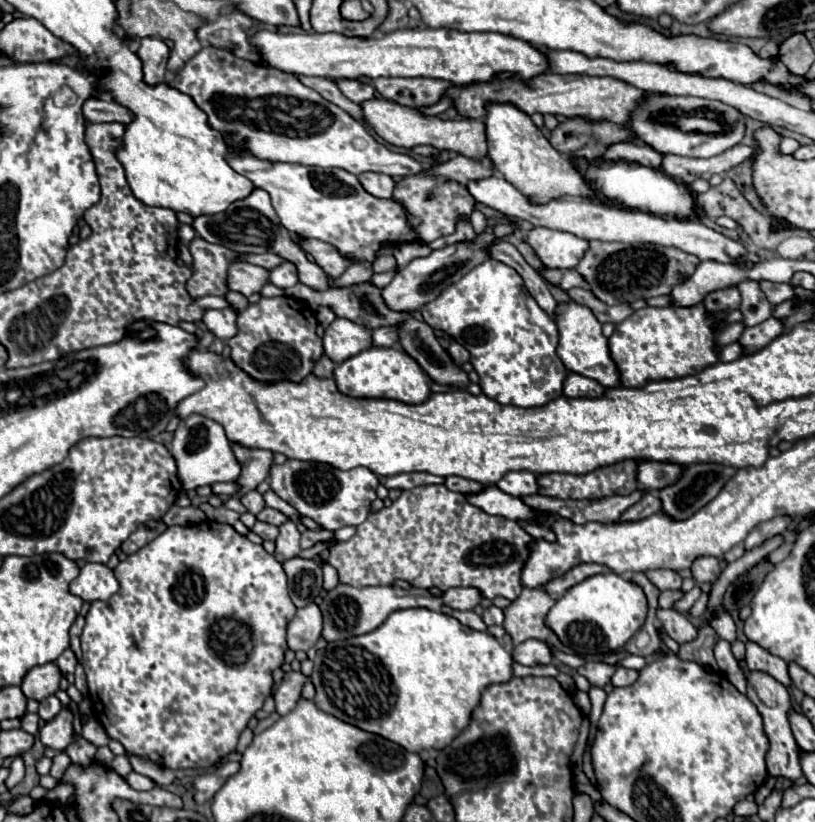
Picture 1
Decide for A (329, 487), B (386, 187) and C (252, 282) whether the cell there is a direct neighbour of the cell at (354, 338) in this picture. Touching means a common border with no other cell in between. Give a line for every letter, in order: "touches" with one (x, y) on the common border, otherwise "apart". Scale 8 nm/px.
A: apart
B: apart
C: apart

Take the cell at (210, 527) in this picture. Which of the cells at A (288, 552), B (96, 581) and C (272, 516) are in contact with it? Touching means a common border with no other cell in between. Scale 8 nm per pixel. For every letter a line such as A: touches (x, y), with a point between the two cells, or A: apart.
A: touches (277, 559)
B: touches (111, 595)
C: apart

